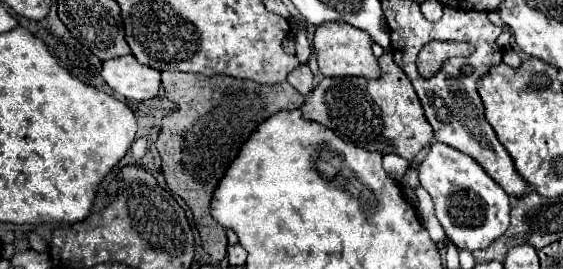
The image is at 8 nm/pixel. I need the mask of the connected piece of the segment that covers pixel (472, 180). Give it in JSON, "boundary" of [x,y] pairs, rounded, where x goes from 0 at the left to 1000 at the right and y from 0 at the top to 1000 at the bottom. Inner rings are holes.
{"boundary":[[[774,524],[742,636],[750,695],[764,717],[774,762],[774,807],[810,918],[849,933],[870,918],[888,874],[895,874],[906,836],[906,732],[853,613],[842,606],[838,584]]]}

